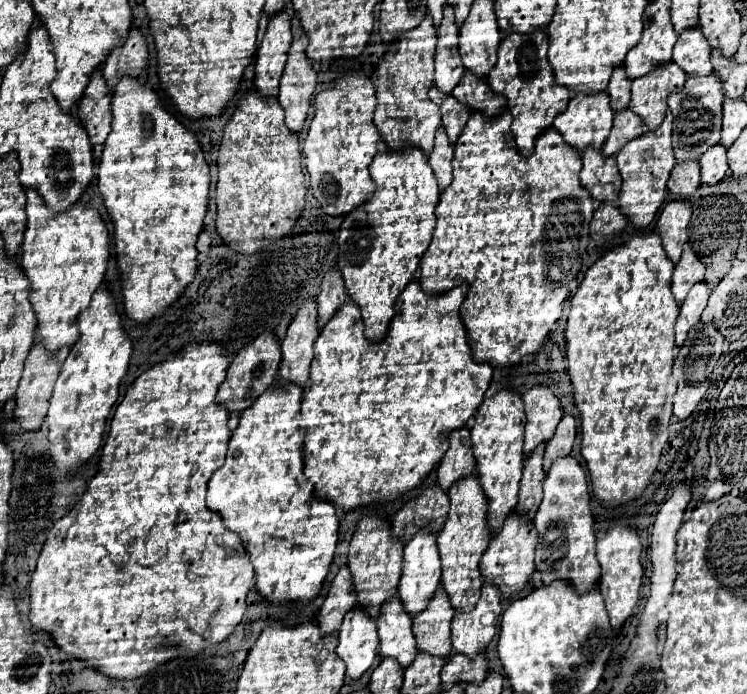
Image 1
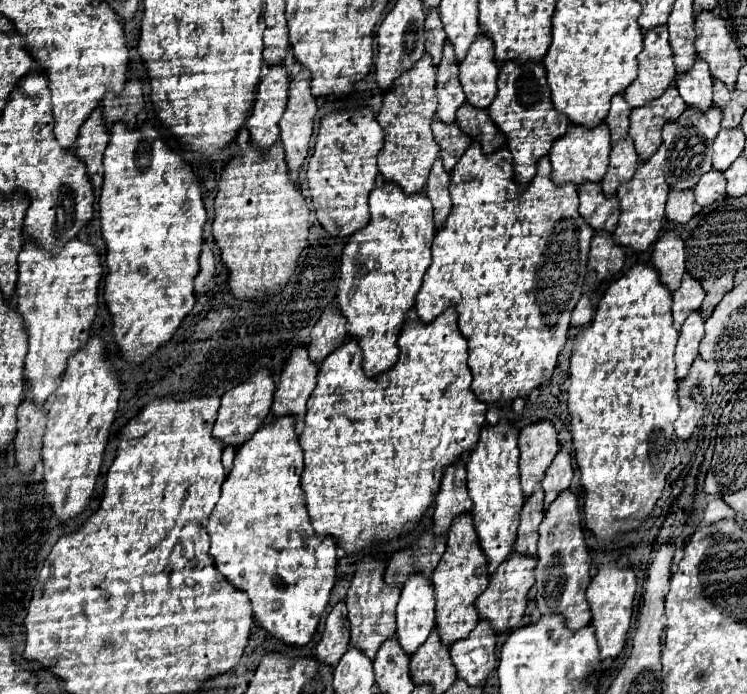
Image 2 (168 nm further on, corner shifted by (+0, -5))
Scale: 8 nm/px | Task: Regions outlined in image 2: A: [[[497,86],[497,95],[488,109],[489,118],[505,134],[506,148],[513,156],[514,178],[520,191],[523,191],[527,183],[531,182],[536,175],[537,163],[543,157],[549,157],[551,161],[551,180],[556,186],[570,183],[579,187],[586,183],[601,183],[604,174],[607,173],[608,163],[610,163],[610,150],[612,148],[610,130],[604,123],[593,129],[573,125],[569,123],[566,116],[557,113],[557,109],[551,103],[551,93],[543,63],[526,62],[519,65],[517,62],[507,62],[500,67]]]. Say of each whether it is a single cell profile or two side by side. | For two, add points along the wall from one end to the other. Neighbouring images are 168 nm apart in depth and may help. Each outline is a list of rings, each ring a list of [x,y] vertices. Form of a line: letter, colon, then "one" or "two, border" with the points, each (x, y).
A: two, border (570, 124), (563, 135), (552, 144), (547, 154), (548, 156)

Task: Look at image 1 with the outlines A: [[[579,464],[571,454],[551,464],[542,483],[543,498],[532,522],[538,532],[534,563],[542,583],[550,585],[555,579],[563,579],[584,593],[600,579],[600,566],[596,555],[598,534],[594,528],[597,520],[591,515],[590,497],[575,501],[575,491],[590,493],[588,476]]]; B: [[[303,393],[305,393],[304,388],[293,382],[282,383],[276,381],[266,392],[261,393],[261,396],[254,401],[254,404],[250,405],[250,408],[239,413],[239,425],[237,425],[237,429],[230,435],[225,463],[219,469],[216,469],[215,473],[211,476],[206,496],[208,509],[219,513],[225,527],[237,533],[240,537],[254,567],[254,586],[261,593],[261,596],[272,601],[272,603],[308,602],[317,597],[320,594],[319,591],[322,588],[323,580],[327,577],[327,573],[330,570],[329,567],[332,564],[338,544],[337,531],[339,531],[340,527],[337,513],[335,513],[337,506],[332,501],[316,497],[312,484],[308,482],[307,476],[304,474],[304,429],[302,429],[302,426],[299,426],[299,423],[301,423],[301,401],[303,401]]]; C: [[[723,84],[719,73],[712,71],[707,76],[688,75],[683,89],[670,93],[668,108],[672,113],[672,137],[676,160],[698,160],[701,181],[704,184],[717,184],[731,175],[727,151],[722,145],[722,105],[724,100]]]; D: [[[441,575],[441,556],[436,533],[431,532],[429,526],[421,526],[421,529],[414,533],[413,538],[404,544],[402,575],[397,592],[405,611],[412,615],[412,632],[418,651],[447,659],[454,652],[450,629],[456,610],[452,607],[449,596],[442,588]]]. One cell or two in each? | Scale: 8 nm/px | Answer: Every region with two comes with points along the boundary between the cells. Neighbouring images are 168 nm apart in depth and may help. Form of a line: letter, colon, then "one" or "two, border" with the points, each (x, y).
A: one
B: one
C: two, border (719, 142), (717, 141), (713, 144), (698, 160)
D: two, border (440, 583), (426, 603), (426, 606), (412, 616)

